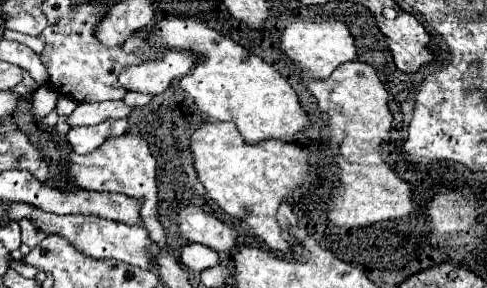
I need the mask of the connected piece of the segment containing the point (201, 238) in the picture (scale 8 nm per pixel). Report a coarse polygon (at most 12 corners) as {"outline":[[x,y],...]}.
{"outline":[[199,206],[177,214],[179,234],[217,254],[235,248],[235,230]]}

